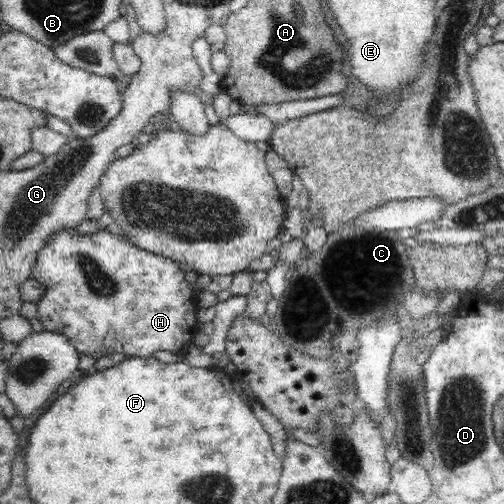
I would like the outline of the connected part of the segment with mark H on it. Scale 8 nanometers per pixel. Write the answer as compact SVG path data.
M78 227L64 228L64 230L57 231L56 234L49 239L45 247L42 247L36 256L35 266L31 273L31 280L42 285L44 294L36 300L37 306L36 317L44 331L60 333L69 338L69 341L77 348L78 355L90 356L95 360L98 358L118 352L124 354L126 357L155 357L154 354L160 351L166 351L176 354L183 354L188 352L194 345L193 337L199 331L199 326L196 324L196 300L194 300L194 292L192 292L192 284L188 284L184 280L182 270L178 268L178 264L174 264L172 259L164 258L164 255L150 254L148 251L139 249L135 244L123 239L123 235L113 232L111 229L102 229L95 233L86 234L84 230L78 231Z

